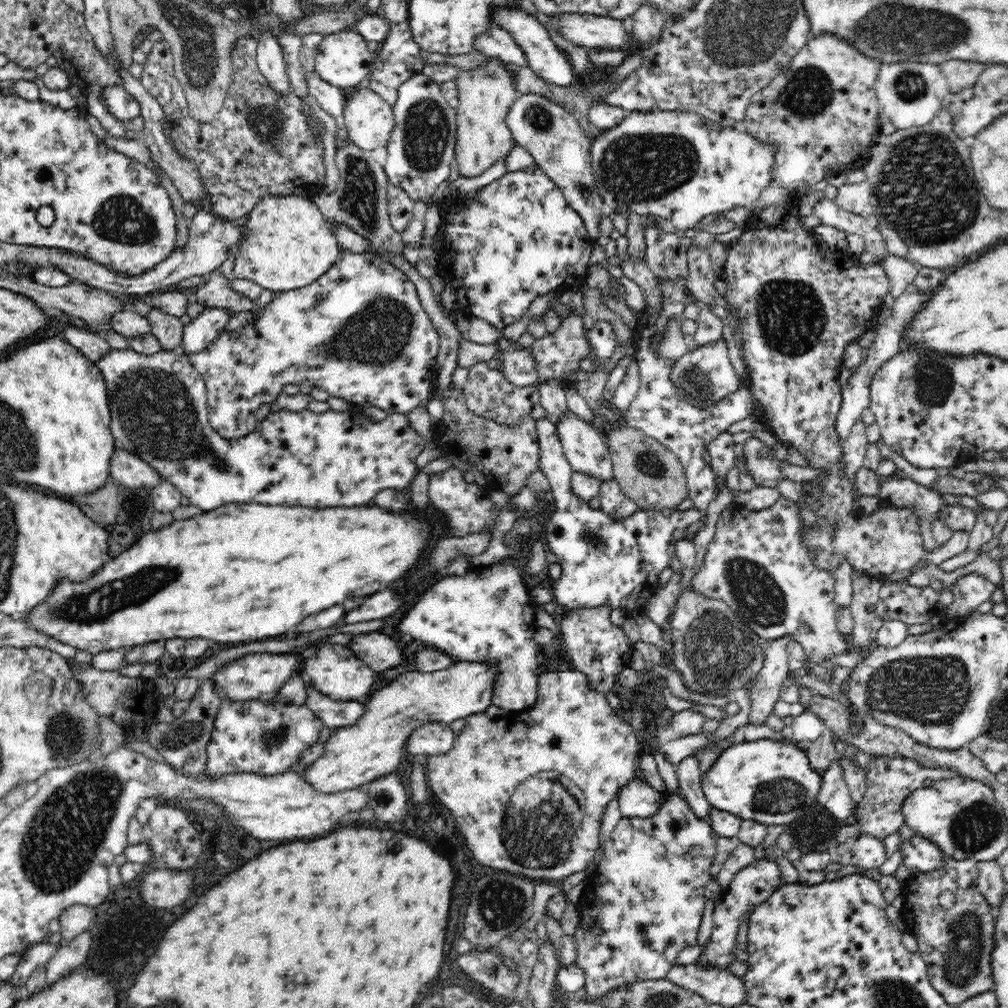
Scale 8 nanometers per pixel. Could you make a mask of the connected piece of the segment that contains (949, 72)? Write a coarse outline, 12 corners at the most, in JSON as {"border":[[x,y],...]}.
{"border":[[952,59],[939,67],[948,91],[971,87],[986,64]]}

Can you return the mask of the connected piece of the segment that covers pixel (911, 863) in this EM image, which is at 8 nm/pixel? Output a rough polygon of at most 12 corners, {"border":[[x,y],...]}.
{"border":[[916,836],[899,848],[902,864],[925,873],[945,867],[932,842]]}

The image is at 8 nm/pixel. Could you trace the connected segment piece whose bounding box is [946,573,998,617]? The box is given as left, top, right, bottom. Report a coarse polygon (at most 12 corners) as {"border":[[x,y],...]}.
{"border":[[977,574],[955,582],[946,612],[974,613],[998,585]]}

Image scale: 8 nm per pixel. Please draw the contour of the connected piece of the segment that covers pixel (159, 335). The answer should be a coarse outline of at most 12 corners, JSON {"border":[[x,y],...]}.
{"border":[[154,305],[151,334],[164,351],[179,351],[184,324]]}

